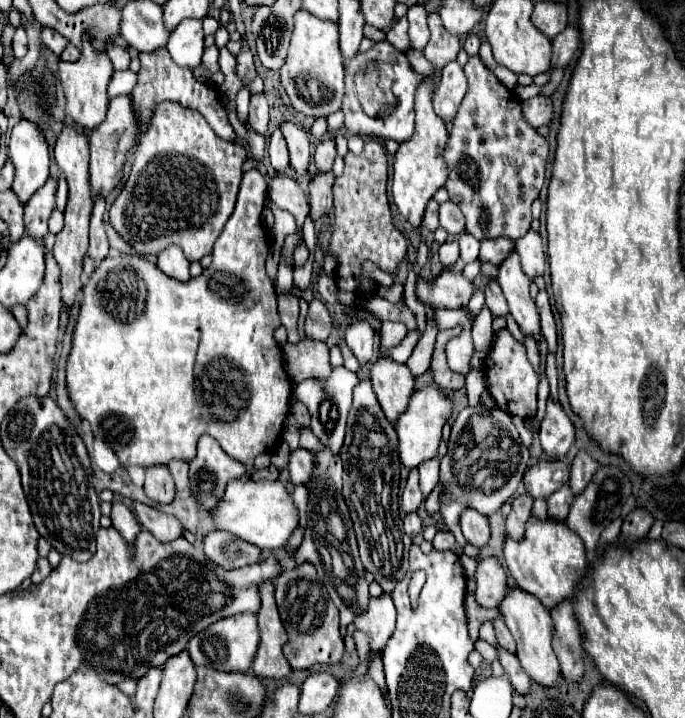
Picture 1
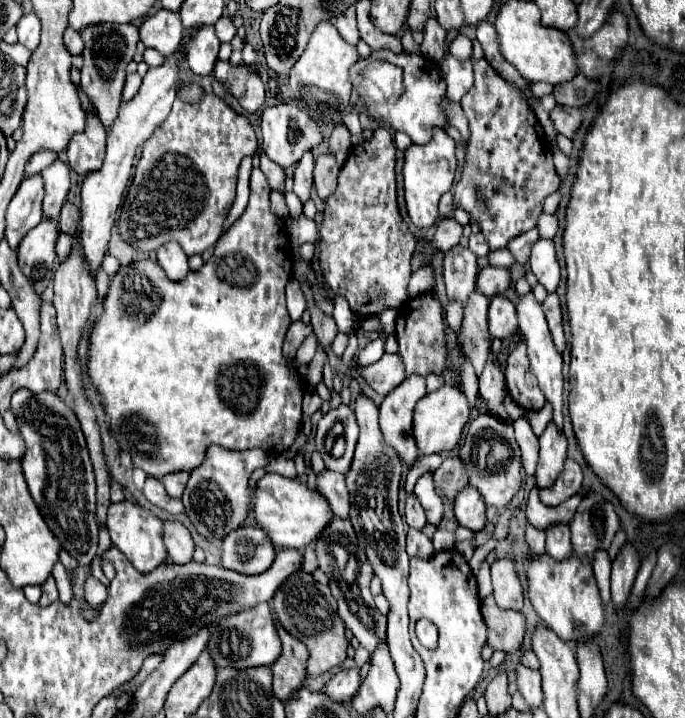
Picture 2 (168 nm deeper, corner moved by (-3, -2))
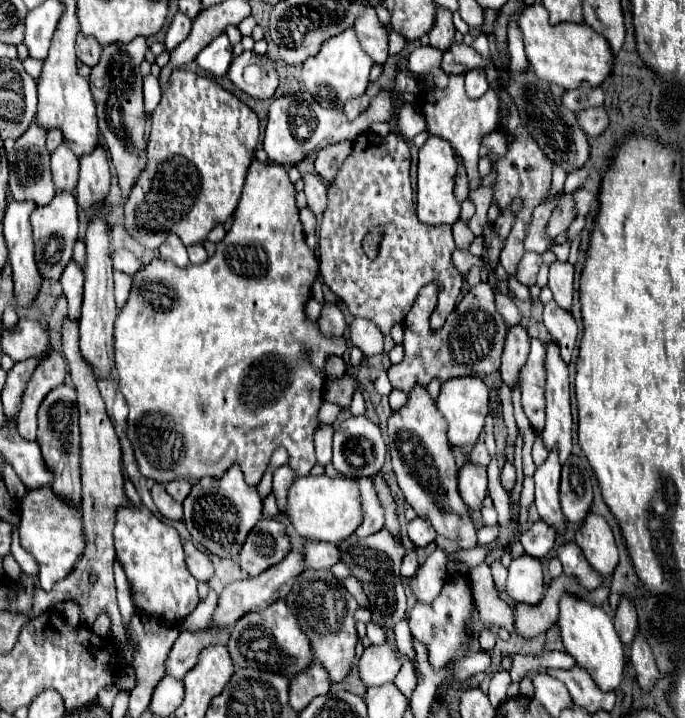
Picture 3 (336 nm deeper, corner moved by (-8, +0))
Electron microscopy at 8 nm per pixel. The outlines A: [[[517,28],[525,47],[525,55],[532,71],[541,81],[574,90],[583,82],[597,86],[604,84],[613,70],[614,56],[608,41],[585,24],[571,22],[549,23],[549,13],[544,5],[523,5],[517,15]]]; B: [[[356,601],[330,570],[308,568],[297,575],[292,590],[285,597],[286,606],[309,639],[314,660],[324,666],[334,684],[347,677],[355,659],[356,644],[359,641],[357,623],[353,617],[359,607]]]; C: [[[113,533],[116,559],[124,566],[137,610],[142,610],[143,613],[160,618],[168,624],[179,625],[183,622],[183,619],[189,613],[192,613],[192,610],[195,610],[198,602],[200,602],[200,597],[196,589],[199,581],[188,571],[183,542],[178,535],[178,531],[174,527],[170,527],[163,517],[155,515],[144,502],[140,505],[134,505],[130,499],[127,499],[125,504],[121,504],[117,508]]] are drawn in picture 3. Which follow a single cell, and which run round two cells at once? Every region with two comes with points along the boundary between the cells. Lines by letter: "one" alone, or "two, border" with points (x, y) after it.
A: one
B: one
C: one

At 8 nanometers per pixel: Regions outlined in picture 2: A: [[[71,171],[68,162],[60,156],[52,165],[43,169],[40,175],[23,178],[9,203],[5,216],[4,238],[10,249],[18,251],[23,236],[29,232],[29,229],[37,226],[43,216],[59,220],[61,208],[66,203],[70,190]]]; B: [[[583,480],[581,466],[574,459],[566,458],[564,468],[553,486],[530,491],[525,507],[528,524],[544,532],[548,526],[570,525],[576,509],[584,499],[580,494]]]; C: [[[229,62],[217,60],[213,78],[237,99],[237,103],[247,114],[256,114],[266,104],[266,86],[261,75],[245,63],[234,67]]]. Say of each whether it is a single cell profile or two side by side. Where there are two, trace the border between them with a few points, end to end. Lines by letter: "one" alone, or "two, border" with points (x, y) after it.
A: two, border (40, 174), (43, 186), (41, 209), (44, 215)
B: two, border (538, 490), (539, 498), (548, 506), (555, 506), (573, 494), (579, 494)
C: one

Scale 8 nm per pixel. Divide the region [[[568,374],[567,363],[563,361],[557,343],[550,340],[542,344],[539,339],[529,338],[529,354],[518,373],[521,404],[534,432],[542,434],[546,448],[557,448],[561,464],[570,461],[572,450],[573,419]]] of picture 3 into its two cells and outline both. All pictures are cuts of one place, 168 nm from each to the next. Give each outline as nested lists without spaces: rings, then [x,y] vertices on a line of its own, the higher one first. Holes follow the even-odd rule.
[[[529,338],[529,354],[522,365],[518,379],[521,404],[534,432],[542,434],[545,426],[545,344]]]
[[[550,340],[545,344],[545,426],[542,431],[543,443],[548,450],[557,448],[561,464],[570,461],[572,450],[572,409],[571,409],[571,387],[567,363],[563,361],[560,354],[560,346]]]

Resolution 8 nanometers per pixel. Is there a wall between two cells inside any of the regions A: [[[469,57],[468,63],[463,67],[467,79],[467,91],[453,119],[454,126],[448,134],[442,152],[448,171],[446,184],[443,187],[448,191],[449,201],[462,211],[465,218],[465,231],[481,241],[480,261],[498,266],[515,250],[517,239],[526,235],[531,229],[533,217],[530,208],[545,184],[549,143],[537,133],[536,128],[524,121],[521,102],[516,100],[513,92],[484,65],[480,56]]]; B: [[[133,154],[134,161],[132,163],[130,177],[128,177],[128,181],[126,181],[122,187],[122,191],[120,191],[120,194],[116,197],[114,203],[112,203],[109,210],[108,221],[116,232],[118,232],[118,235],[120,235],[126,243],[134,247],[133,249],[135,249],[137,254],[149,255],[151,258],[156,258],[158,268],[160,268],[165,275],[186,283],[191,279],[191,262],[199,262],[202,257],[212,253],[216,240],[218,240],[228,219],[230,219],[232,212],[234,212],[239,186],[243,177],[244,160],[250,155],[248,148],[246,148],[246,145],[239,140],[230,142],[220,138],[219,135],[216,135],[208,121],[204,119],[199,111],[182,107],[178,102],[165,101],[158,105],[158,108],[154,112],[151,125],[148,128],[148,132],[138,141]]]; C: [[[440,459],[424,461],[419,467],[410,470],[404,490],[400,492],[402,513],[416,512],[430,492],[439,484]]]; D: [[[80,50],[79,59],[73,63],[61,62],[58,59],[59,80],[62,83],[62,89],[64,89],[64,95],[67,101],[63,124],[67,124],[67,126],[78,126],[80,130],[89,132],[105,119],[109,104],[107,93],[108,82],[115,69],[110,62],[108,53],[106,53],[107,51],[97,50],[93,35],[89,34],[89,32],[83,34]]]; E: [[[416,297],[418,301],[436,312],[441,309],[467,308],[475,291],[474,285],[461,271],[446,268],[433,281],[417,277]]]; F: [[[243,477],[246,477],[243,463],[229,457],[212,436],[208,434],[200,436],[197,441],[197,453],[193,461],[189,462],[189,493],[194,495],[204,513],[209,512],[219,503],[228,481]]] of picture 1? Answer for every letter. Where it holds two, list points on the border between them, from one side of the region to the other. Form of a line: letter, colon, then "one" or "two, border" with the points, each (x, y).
A: two, border (481, 241), (484, 238), (503, 236), (510, 238), (514, 242)
B: two, border (154, 257), (167, 246), (176, 244), (190, 262)
C: two, border (417, 468), (419, 489), (424, 498)
D: one
E: one
F: one

